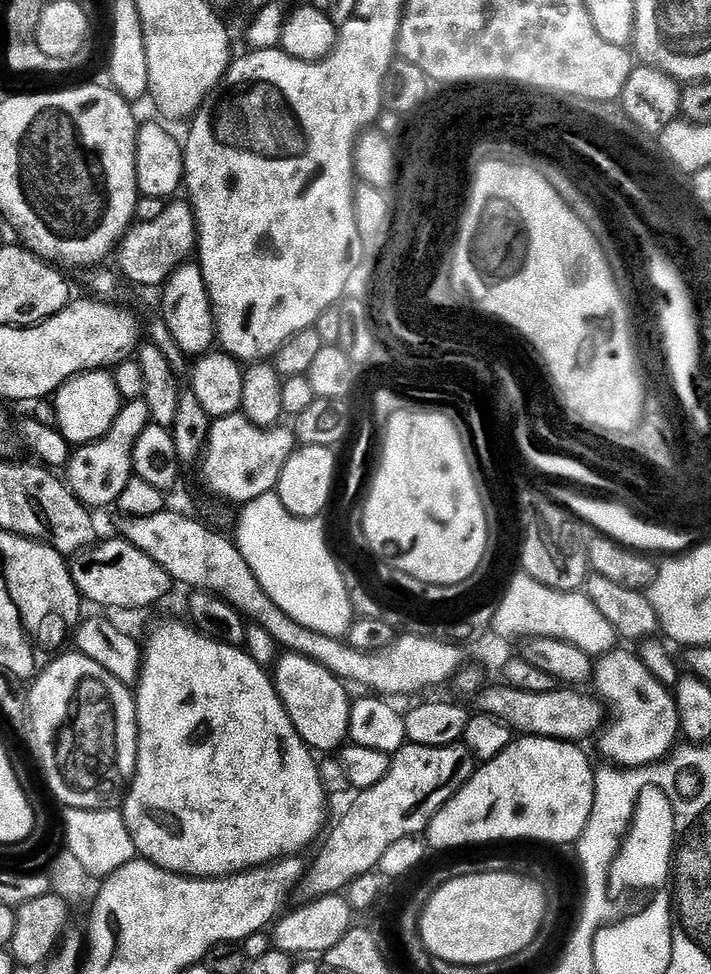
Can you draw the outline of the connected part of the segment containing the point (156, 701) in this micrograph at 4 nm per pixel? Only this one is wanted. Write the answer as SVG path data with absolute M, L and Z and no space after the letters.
M183 623L164 624L154 629L148 645L145 643L142 648L142 671L134 692L136 729L140 731L140 741L136 744L136 774L122 800L124 821L130 830L130 838L134 838L137 853L149 864L156 864L177 876L193 878L231 876L237 872L247 872L250 868L259 868L262 864L270 864L285 856L303 853L303 848L319 834L324 824L326 793L320 781L320 769L313 749L296 733L296 727L290 722L284 704L276 693L273 677L264 673L267 671L262 665L248 655L243 647L224 644L204 635L191 623Z

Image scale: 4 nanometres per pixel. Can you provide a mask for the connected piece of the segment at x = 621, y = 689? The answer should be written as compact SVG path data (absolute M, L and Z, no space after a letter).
M609 650L594 664L595 695L602 701L612 721L599 729L600 752L609 765L620 770L637 770L658 765L677 747L680 715L673 693L654 678L639 655Z

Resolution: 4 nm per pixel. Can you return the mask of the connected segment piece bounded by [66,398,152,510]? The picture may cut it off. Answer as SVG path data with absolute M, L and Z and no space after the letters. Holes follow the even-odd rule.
M143 398L127 401L121 407L118 418L112 423L107 434L100 440L95 440L93 444L77 447L69 455L66 483L68 489L76 495L85 508L97 510L96 508L104 508L107 504L115 505L122 490L126 490L126 479L120 477L125 475L124 471L127 473L131 469L134 442L138 440L138 434L146 430L151 418L152 415ZM116 476L120 476L118 480Z

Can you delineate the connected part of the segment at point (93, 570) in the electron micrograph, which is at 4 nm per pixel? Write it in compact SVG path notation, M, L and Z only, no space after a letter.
M104 540L93 543L75 553L70 560L72 581L76 583L76 591L92 604L101 604L104 608L125 608L132 612L135 608L148 608L156 604L171 588L174 588L172 576L150 558L150 554L142 554L138 546L128 540Z

